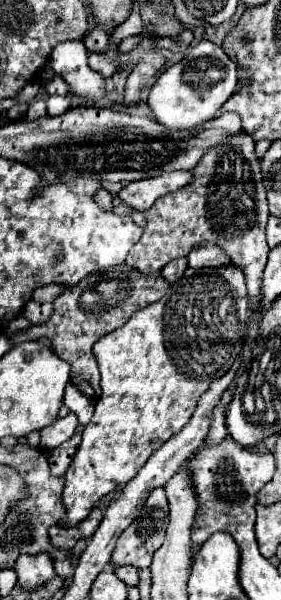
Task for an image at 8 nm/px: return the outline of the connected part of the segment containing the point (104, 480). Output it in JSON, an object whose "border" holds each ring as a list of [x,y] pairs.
{"border":[[[228,264],[202,272],[188,268],[184,276],[168,288],[162,300],[138,310],[122,328],[96,342],[92,352],[102,374],[102,396],[95,404],[94,416],[82,432],[84,438],[66,472],[66,486],[62,492],[66,526],[76,526],[82,522],[104,494],[114,492],[116,484],[130,482],[144,466],[148,456],[188,424],[200,396],[216,378],[224,376],[224,370],[228,370],[228,366],[232,366],[240,354],[246,322],[248,298],[244,274],[238,266]]]}

